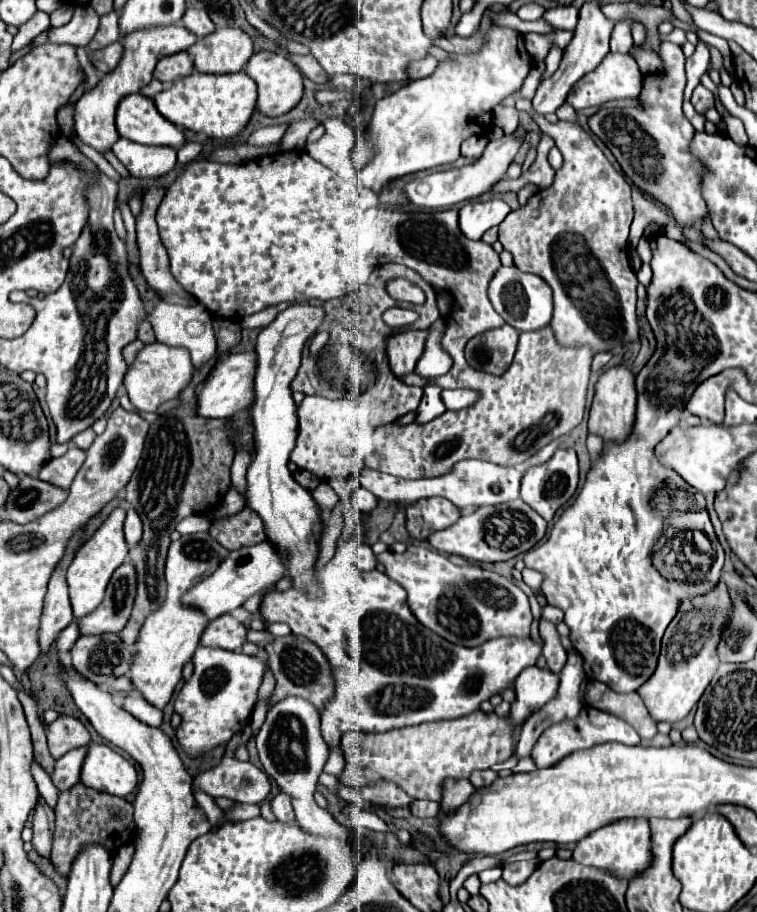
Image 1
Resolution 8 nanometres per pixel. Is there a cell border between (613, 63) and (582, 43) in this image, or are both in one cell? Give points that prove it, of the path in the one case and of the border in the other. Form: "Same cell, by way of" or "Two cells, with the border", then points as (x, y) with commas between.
Two cells, with the border (566, 101), (572, 86), (582, 76), (595, 70), (598, 64), (606, 57), (606, 54), (611, 51)

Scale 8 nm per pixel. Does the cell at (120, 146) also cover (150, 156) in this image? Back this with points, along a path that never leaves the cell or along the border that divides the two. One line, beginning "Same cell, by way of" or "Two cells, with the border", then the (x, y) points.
Same cell, by way of (147, 160)

